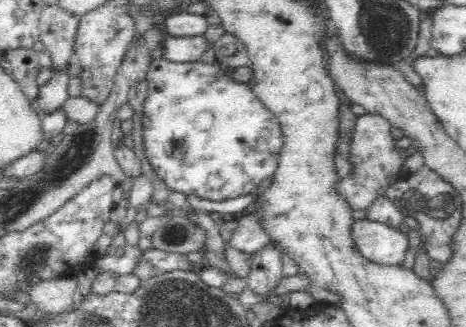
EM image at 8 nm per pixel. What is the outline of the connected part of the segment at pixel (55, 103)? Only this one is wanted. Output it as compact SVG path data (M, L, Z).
M54 70L53 77L45 84L40 85L34 100L29 101L31 109L41 113L51 113L60 109L63 102L70 96L67 93L70 76L65 70Z

